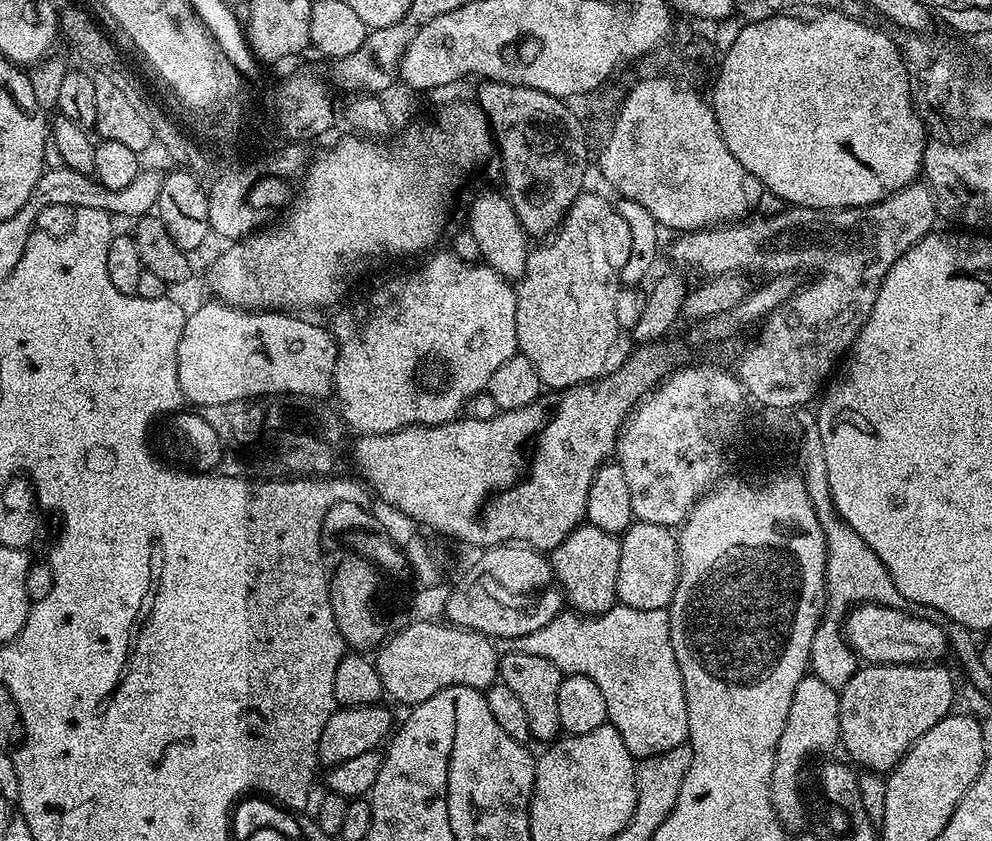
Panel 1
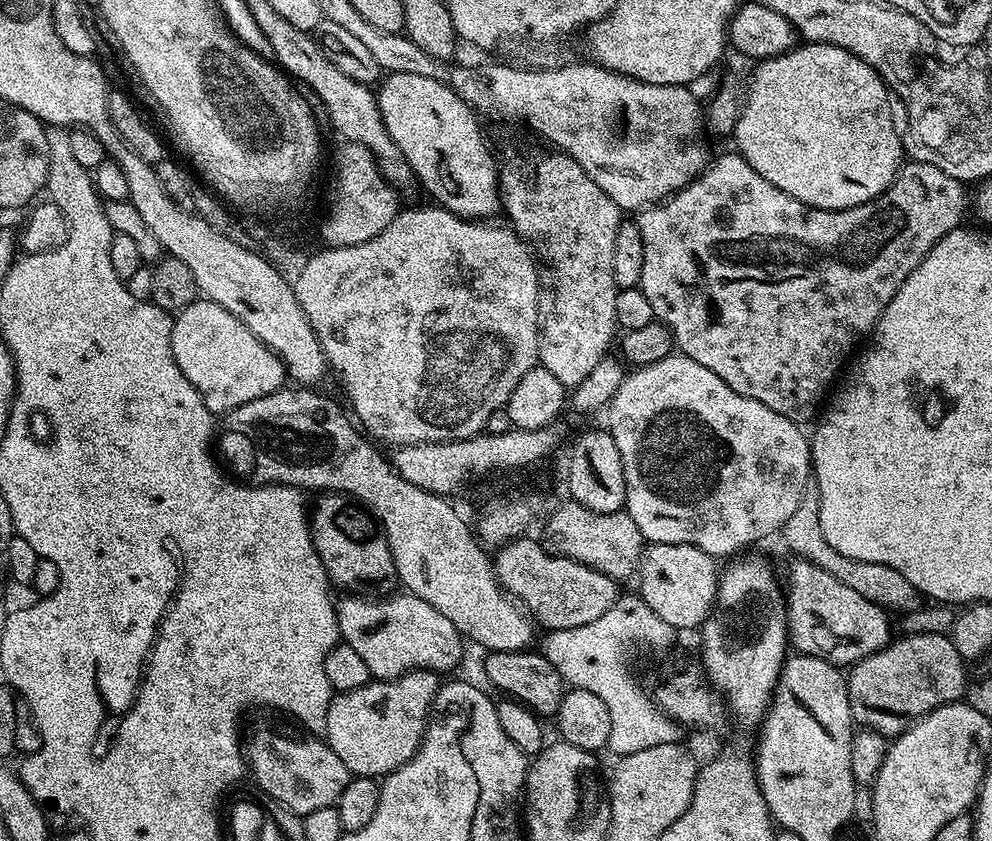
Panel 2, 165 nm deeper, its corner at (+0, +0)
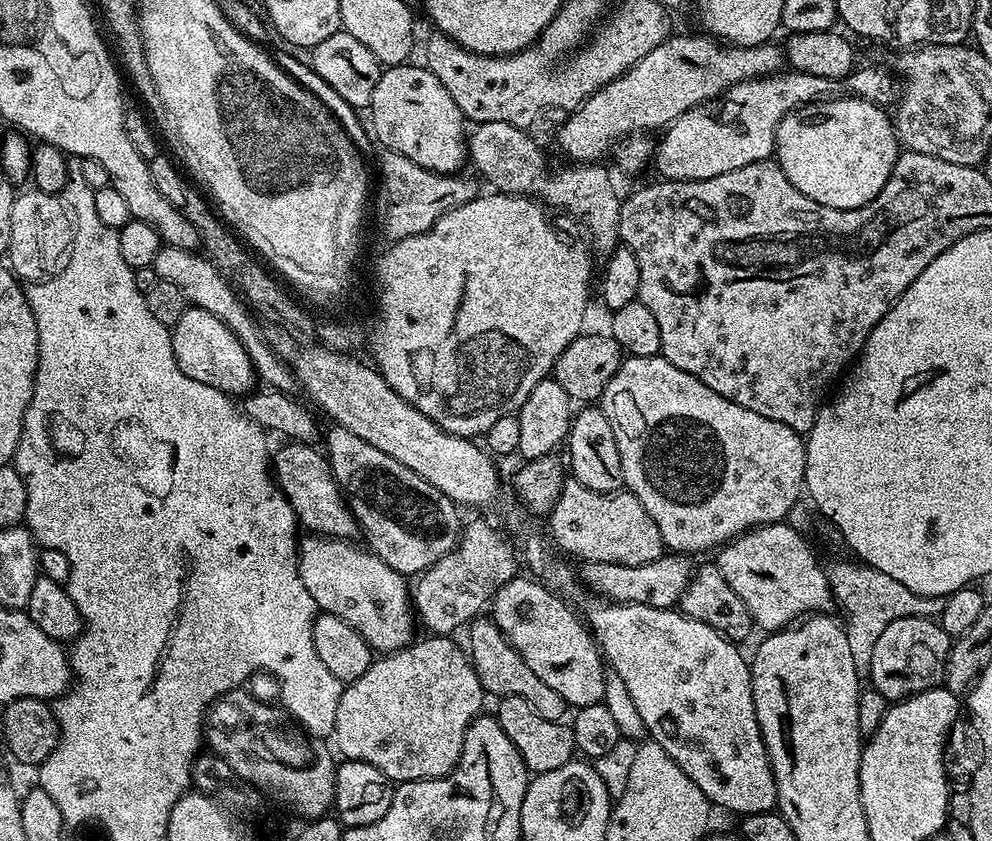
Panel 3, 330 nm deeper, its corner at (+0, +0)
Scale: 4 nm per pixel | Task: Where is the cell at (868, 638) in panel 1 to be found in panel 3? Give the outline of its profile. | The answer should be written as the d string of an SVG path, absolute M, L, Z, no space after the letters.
M791 523L763 524L760 528L751 528L734 540L729 540L715 553L714 566L730 582L734 594L742 598L746 610L752 616L752 623L761 633L779 632L807 617L809 614L828 614L833 611L834 601L825 565L816 561L810 545L804 541L805 533L793 528Z

